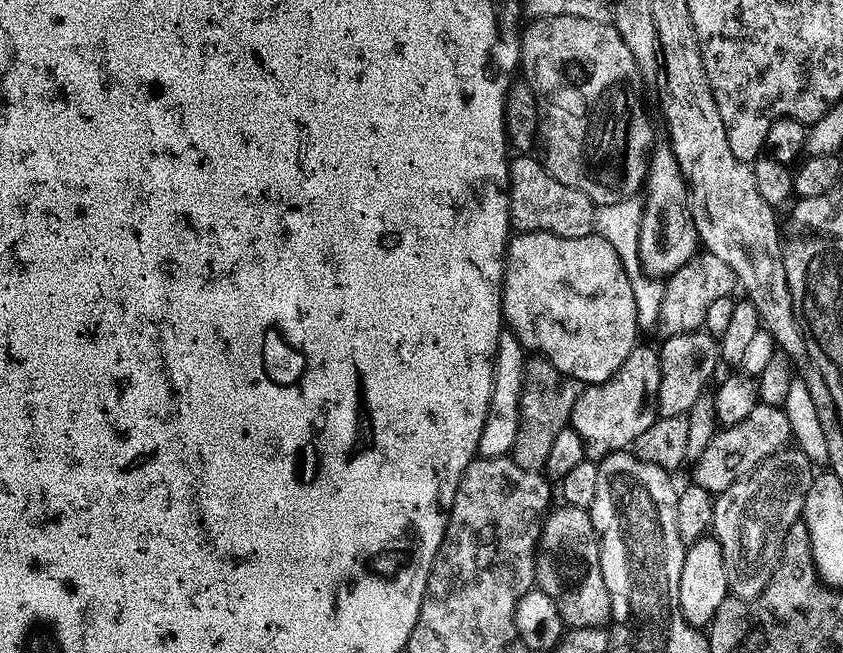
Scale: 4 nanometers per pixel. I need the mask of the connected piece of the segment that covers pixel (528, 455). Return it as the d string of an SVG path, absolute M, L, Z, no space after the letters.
M532 354L525 359L518 438L514 438L510 453L510 458L515 464L522 466L522 470L543 473L546 457L550 455L558 433L569 427L574 402L578 402L581 387L580 381L562 374L562 370L558 370L558 366L550 363L545 356Z

